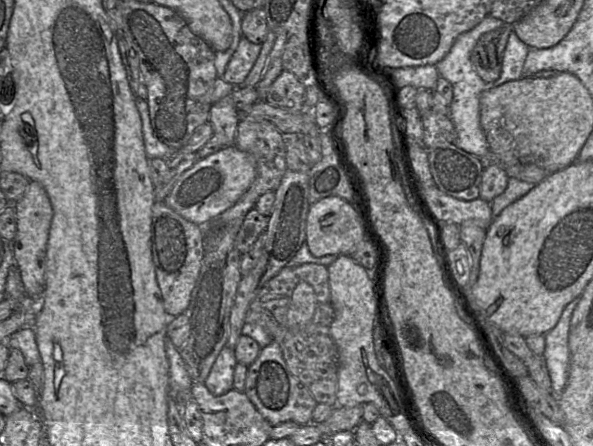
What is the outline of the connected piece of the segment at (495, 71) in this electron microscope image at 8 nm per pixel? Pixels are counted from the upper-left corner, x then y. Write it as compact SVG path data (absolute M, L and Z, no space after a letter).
M504 26L483 34L471 52L471 62L485 83L495 82L502 70L503 56L512 26Z

